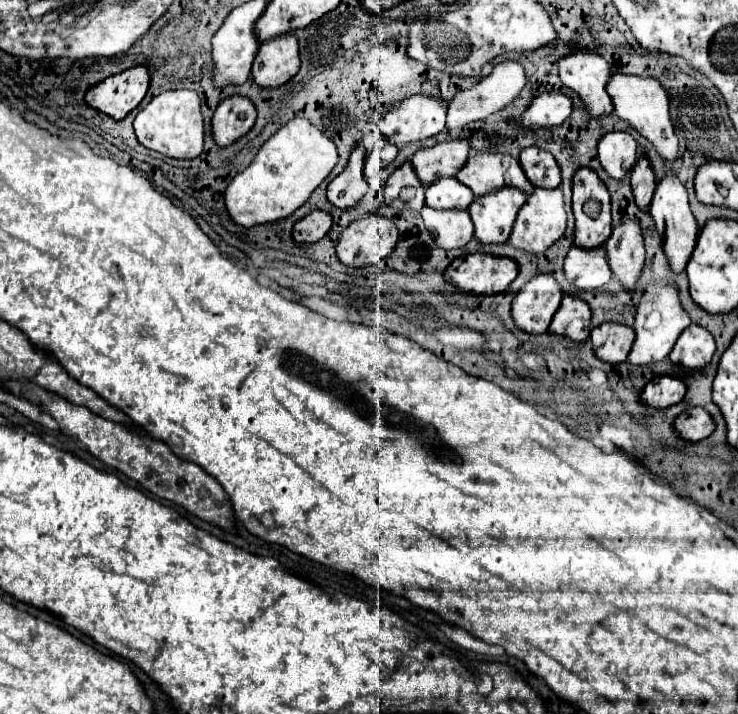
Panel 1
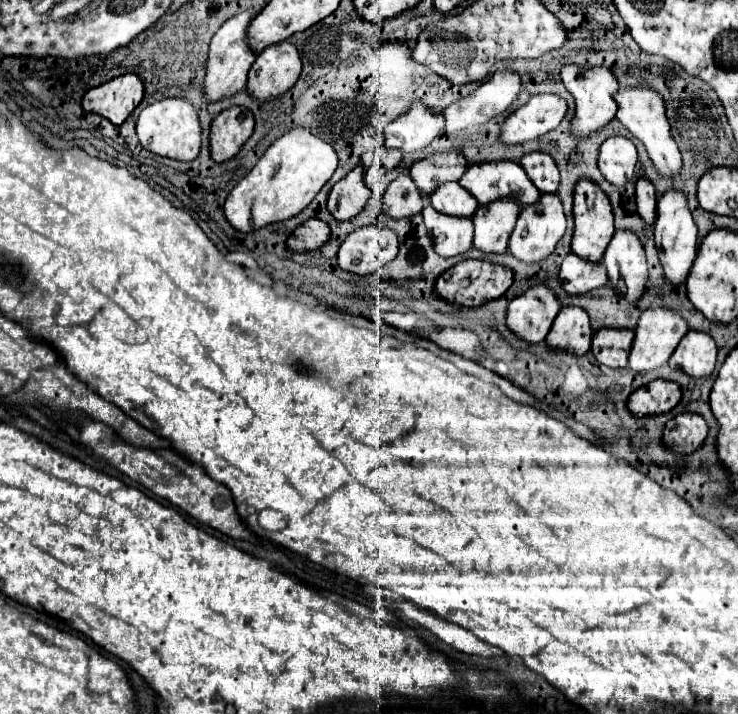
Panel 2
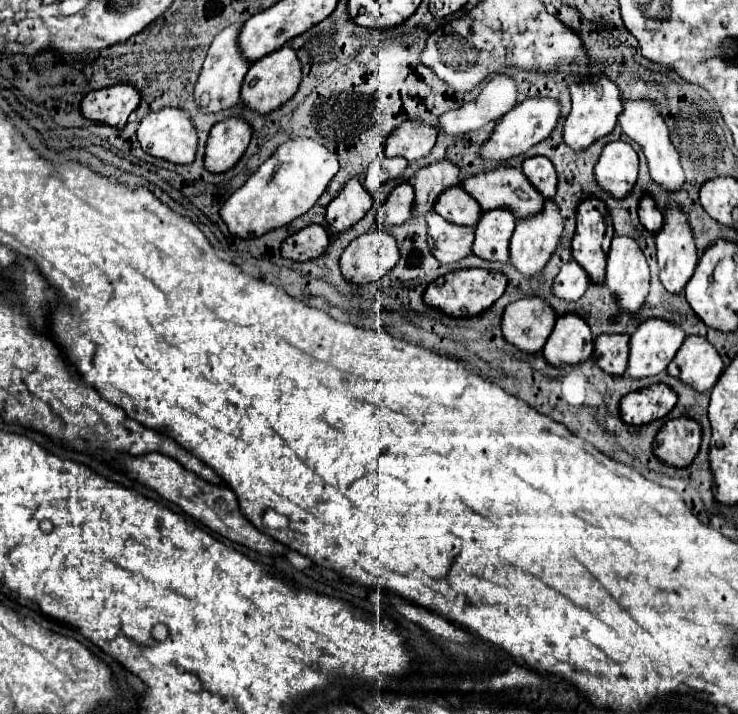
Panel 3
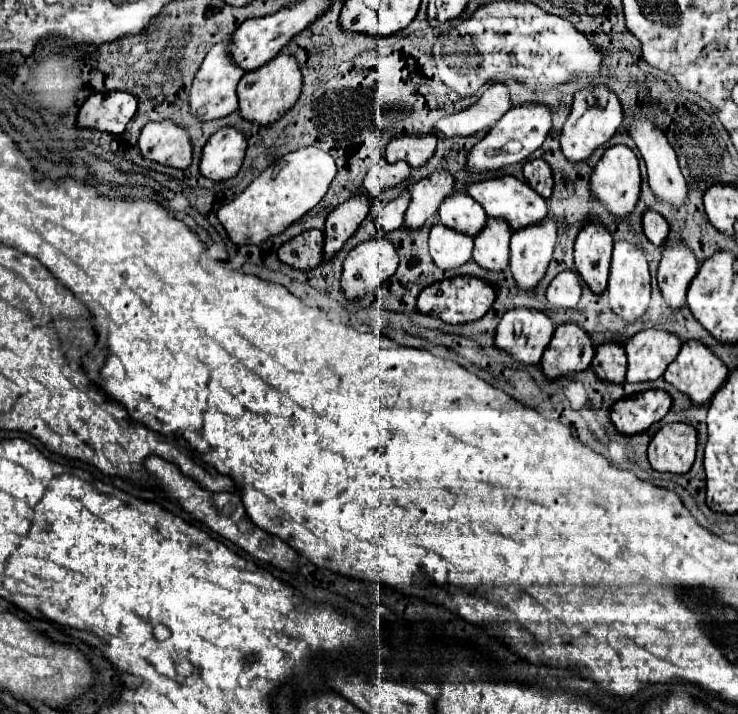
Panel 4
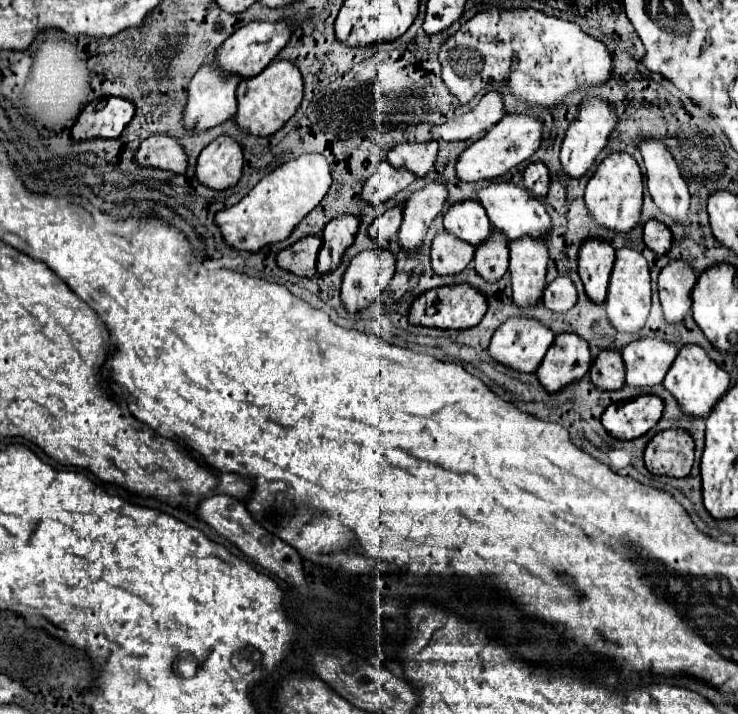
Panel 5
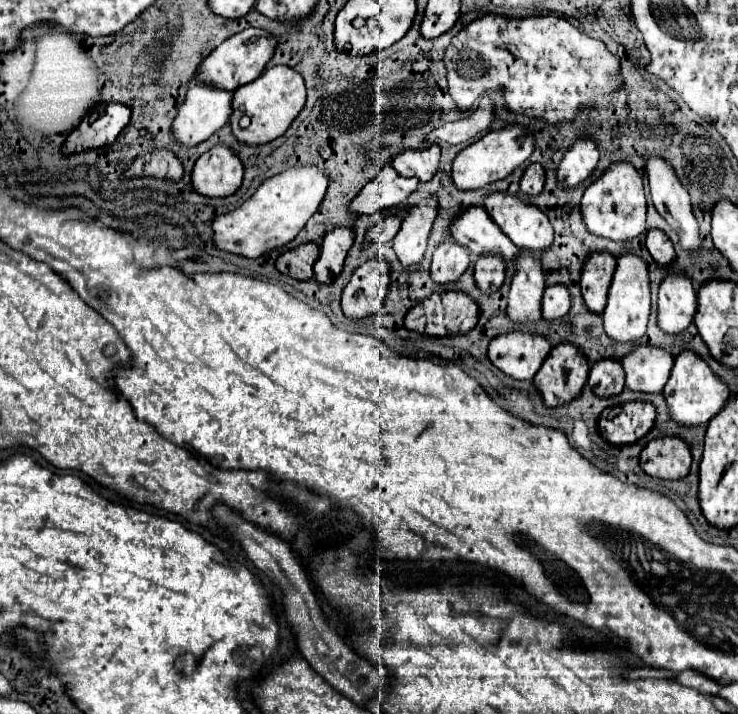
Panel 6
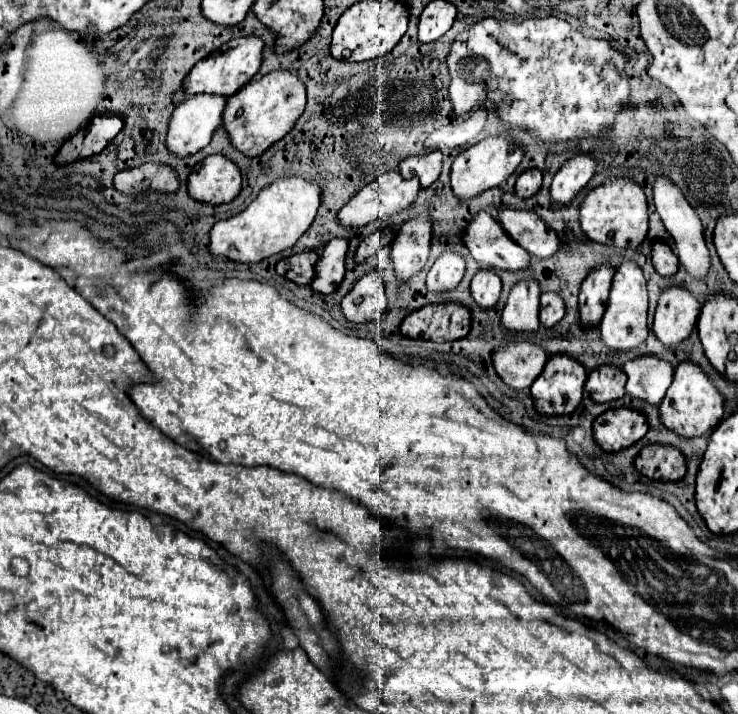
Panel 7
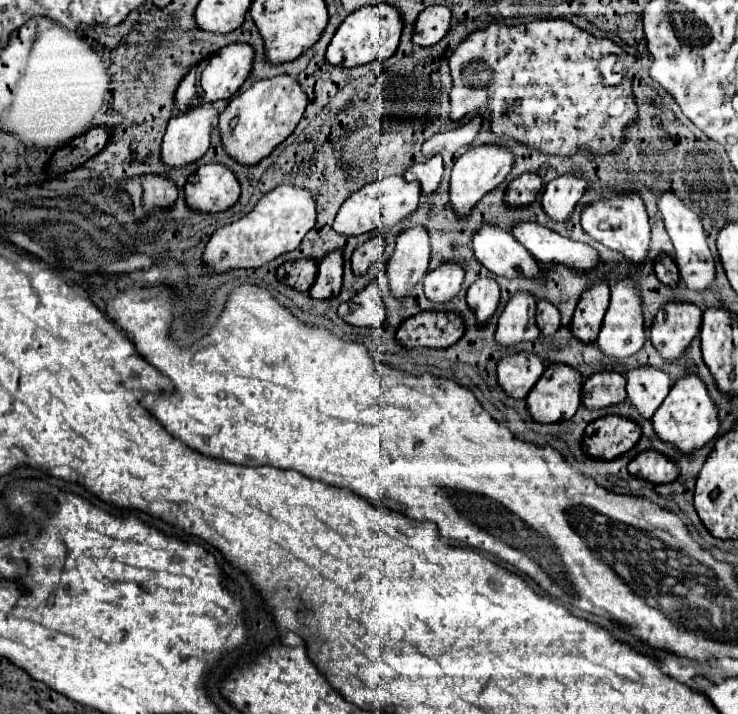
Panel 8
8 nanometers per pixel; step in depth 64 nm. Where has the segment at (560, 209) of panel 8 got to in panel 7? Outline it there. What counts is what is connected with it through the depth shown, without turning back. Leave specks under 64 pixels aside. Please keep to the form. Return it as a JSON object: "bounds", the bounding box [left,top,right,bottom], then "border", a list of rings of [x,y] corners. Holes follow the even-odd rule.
{"bounds":[552,152,596,202],"border":[[[578,152],[568,158],[562,168],[556,172],[552,180],[552,200],[554,202],[570,202],[594,176],[596,156],[588,152]]]}

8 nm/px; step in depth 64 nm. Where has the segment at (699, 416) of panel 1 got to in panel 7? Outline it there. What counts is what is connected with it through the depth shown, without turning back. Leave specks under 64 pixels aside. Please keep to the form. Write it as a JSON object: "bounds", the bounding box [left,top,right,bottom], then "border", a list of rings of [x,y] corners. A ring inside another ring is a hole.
{"bounds":[634,444,686,480],"border":[[[648,444],[636,456],[634,466],[652,480],[682,480],[686,474],[686,456],[670,444]]]}

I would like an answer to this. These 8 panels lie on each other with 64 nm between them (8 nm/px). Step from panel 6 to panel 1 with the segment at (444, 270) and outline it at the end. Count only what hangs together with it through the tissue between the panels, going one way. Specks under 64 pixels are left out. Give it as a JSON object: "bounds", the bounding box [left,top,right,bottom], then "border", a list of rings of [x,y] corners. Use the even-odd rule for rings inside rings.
{"bounds":[422,206,474,250],"border":[[[424,206],[422,220],[444,250],[462,248],[474,238],[474,224],[466,210],[426,210]]]}

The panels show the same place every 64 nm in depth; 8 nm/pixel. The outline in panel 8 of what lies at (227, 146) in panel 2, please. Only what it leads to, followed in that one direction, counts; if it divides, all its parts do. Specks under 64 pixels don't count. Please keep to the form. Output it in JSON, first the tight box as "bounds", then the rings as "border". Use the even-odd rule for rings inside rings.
{"bounds":[186,162,240,212],"border":[[[220,162],[200,166],[186,182],[186,204],[200,212],[220,212],[236,204],[240,196],[238,178]]]}

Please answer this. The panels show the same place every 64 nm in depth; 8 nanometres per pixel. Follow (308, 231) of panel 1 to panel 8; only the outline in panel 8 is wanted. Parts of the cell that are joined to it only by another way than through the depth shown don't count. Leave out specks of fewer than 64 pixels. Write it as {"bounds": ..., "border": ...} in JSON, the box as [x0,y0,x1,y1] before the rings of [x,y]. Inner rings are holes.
{"bounds":[278,258,318,292],"border":[[[312,258],[294,260],[294,262],[288,262],[288,264],[280,266],[278,280],[282,280],[284,284],[288,284],[288,286],[300,290],[300,292],[308,292],[308,288],[316,280],[316,272],[318,272],[318,262],[316,260],[312,260]]]}

